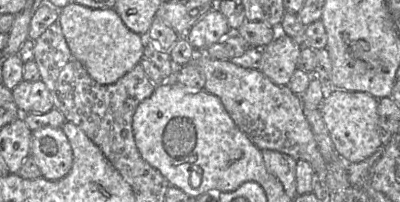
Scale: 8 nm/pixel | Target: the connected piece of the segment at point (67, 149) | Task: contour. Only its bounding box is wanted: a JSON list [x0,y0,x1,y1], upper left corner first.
[30,126,73,180]

